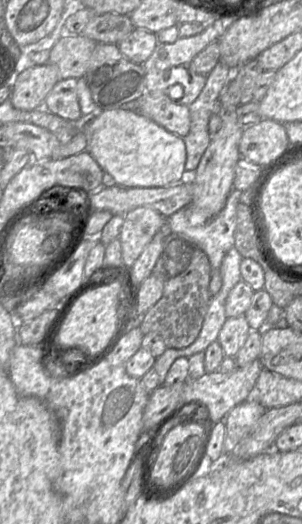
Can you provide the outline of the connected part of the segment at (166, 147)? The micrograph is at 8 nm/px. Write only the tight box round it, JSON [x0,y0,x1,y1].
[83,108,187,187]

